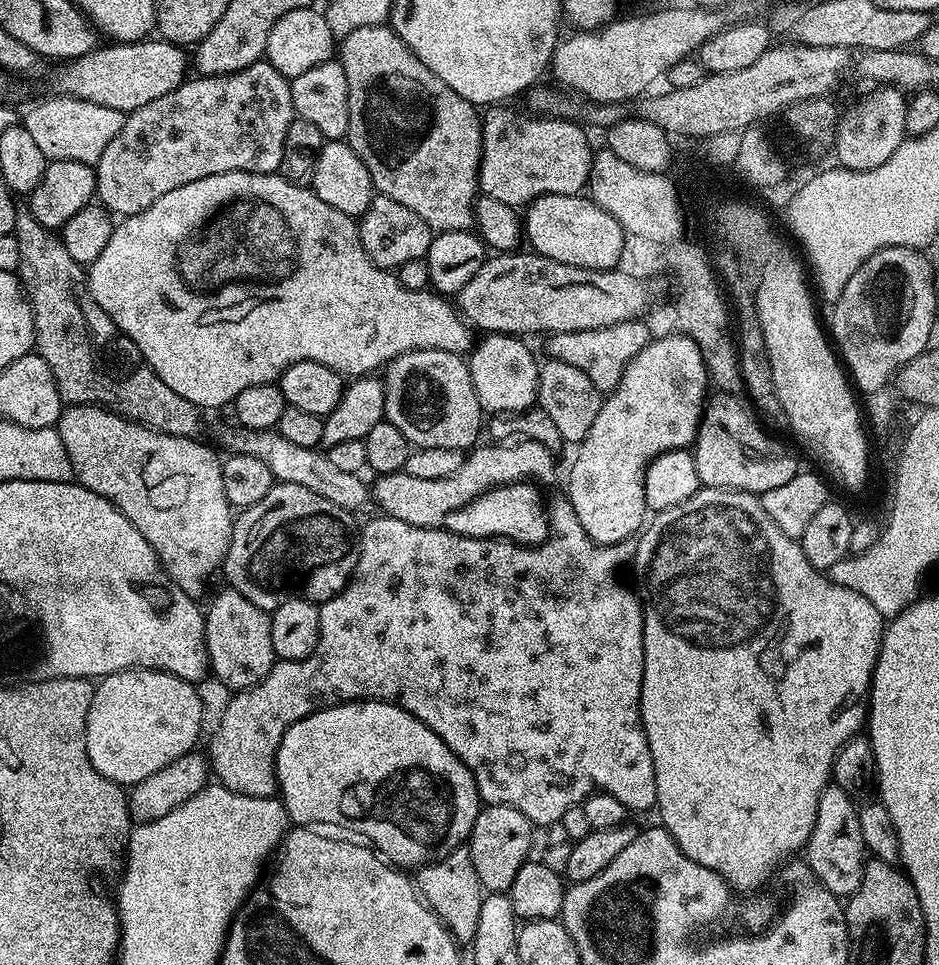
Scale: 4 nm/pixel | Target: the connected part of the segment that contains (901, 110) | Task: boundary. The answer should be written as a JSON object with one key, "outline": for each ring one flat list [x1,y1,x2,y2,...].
{"outline":[[888,85,876,86,862,95,842,112,834,126,832,147,839,167,858,170,870,170,880,166,890,158,906,138,905,122,907,97,898,88]]}

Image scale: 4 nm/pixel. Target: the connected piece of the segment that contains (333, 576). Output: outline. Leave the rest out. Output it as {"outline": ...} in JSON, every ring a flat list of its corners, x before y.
{"outline":[[276,482,273,483,272,489,266,494,266,498,262,498,262,502,254,502,254,506,243,509,235,517,232,525,232,541,228,547,228,553,224,556,222,565,222,576,226,579,227,587,242,594,243,598,262,609,263,612,271,613,272,609,282,606,282,602,287,600,311,600,313,602,323,602,330,599,331,596,336,596,347,586,348,580,352,576,352,572,356,568,356,563,360,560,360,533,361,525,356,525,355,515,351,511,342,506,335,505,327,498,322,498,319,494,314,494,306,486]]}

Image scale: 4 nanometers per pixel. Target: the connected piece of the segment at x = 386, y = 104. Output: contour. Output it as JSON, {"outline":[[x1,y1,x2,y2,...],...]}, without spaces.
{"outline":[[387,23,378,26,361,26,358,30,354,30,354,34,343,36,338,44,338,59,340,65,346,70,346,82,348,83,350,122,348,123,346,143,354,150,354,154,358,154,358,158,362,158,366,170,370,170,373,189,381,196,394,198,394,202,402,202,402,206,406,206,406,210,414,210,414,214,418,214,418,218,422,218,422,222,426,222,433,233,449,232,450,230,469,231,476,223,476,201,480,192,482,116,477,105,466,102,466,98,454,94,454,90,450,90,450,86,446,86,446,82,442,82,442,78,438,78,438,74,434,74,434,70,426,70,426,66,422,66,422,62,418,62,418,58,410,50,410,46,406,46,406,42,402,42,402,38,398,38,398,34]]}

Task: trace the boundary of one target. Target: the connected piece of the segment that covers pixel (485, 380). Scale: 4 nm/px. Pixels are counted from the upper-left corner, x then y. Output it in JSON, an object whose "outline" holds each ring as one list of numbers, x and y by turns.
{"outline":[[494,332,473,347,466,363,481,409,488,414,515,414,526,412,537,403,536,391,540,377,540,364,536,356,519,336]]}

